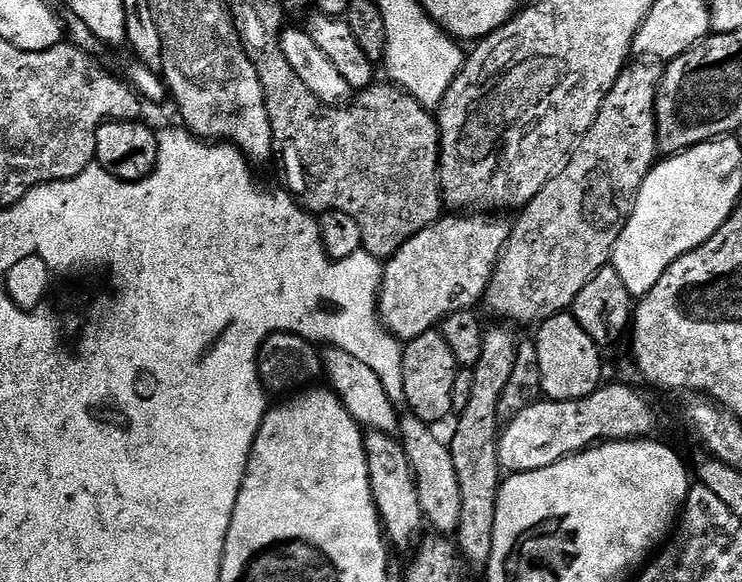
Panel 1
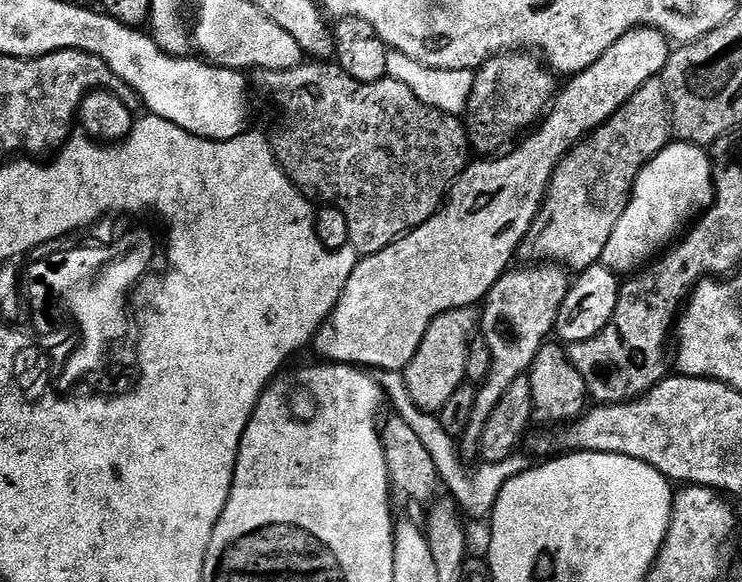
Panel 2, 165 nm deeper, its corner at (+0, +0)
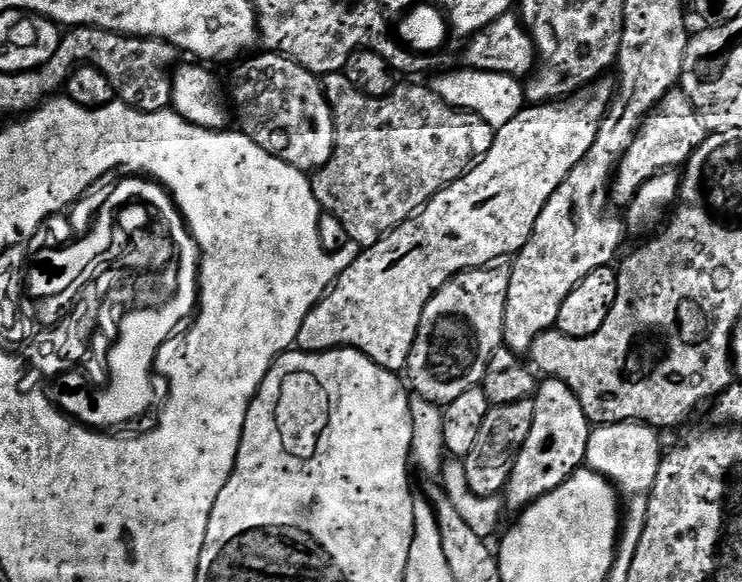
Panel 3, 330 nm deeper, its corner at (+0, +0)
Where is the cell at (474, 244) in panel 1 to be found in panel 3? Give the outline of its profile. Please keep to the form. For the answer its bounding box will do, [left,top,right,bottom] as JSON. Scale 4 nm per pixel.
[295,78,613,374]

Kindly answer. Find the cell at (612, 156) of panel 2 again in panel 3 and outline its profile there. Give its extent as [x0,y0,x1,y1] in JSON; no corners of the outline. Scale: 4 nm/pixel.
[610,86,710,210]

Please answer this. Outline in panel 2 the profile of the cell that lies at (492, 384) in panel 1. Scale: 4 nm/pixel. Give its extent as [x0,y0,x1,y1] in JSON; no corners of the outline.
[462,262,570,458]

